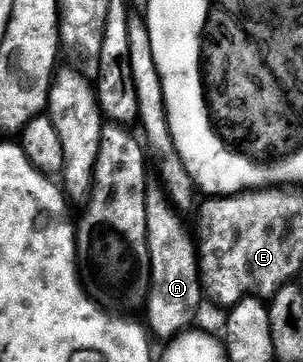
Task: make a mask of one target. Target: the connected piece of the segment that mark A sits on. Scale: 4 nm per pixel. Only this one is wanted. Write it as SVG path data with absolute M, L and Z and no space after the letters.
M154 193L146 196L148 217L148 253L150 254L150 293L146 296L144 314L148 330L155 340L185 336L195 326L198 306L204 299L204 282L200 270L200 255L178 221L177 212L169 200Z

